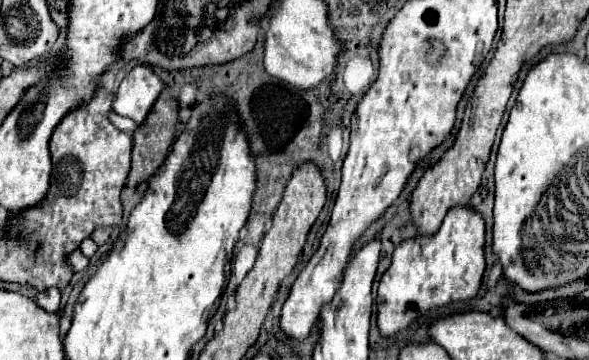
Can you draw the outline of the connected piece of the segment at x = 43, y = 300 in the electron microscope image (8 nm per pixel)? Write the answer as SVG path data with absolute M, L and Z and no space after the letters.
M50 287L50 289L46 289L44 293L38 293L36 299L38 299L38 305L40 305L42 309L50 311L50 313L54 313L54 311L60 309L60 289Z

